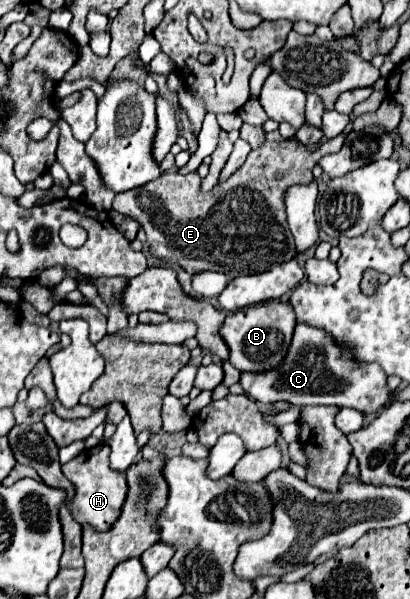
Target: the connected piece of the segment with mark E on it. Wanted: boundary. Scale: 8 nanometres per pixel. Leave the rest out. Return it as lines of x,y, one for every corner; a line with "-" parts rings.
344,134
328,140
326,150
322,146
308,150
296,140
266,140
264,148
250,154
244,166
210,192
200,190
198,172
186,176
162,172
144,188
116,194
112,210
138,220
146,228
152,254
182,266
192,276
206,270
224,272
228,278
266,272
296,256
294,238
286,222
286,190
294,184
310,184
316,162
326,152
338,152
342,144

